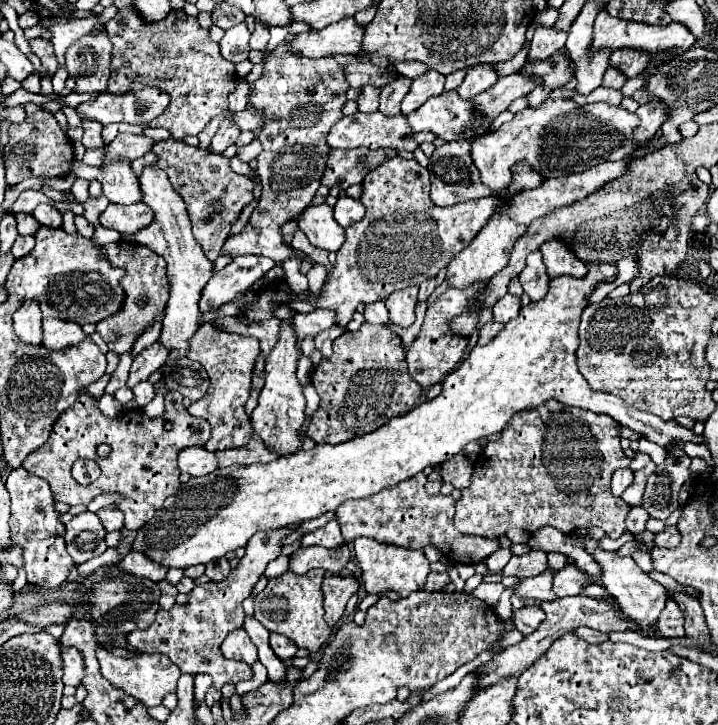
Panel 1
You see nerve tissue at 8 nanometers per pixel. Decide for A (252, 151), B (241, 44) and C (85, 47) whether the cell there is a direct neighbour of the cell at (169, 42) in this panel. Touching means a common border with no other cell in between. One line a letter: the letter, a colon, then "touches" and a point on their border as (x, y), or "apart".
A: apart
B: touches (223, 57)
C: touches (110, 55)

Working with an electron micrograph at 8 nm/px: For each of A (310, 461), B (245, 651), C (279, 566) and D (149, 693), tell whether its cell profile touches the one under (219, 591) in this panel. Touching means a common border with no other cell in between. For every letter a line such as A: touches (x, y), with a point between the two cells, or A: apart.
A: touches (268, 530)
B: touches (226, 656)
C: touches (270, 563)
D: touches (164, 655)

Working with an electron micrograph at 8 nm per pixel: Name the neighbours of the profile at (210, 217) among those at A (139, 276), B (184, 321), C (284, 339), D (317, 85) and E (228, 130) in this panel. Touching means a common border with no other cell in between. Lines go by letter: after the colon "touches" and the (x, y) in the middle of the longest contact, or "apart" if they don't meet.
A: apart
B: touches (186, 211)
C: apart
D: touches (223, 244)
E: touches (213, 153)

